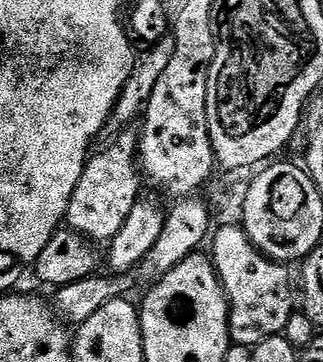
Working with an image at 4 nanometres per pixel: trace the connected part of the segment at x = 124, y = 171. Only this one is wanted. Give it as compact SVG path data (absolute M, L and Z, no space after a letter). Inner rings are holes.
M124 129L109 147L93 154L84 164L82 177L74 185L74 193L64 210L63 222L67 230L91 241L93 244L107 244L118 229L126 223L130 209L138 202L136 193L140 189L138 172L138 135L135 130ZM96 155L96 156L95 156ZM140 182L140 183L139 183ZM96 242L96 243L95 243Z

